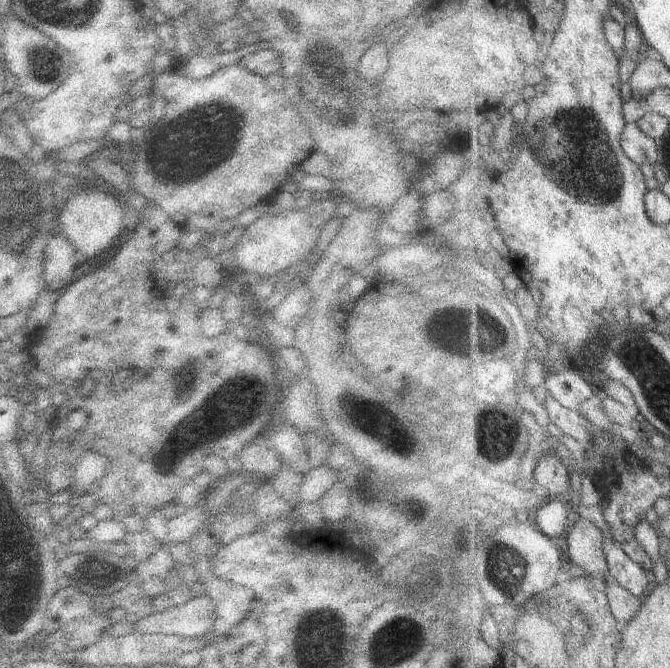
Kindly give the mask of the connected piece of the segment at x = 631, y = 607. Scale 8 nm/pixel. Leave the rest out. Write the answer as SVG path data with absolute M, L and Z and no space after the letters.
M612 577L606 580L602 585L611 602L616 618L622 623L622 626L628 624L643 609L642 598L638 598L629 590L626 590L620 583Z

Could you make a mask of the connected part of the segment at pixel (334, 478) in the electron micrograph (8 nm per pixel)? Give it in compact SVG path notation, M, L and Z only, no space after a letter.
M328 463L312 468L301 482L301 503L317 503L338 482L338 471Z

